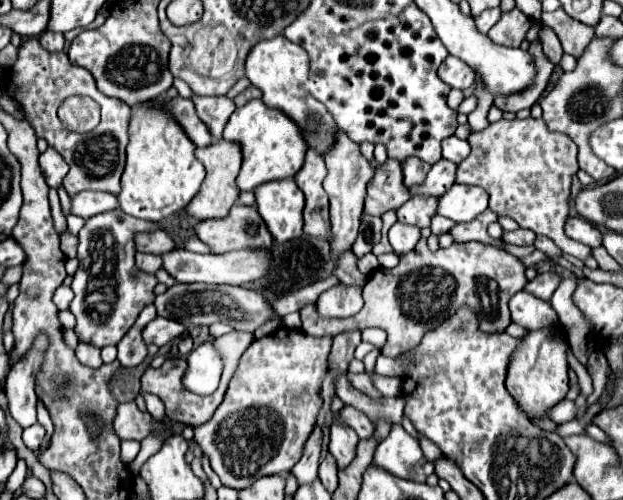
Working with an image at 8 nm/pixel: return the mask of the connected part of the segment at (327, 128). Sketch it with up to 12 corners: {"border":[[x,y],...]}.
{"border":[[283,34],[251,48],[263,102],[323,154],[335,120],[307,90],[307,52]]}

